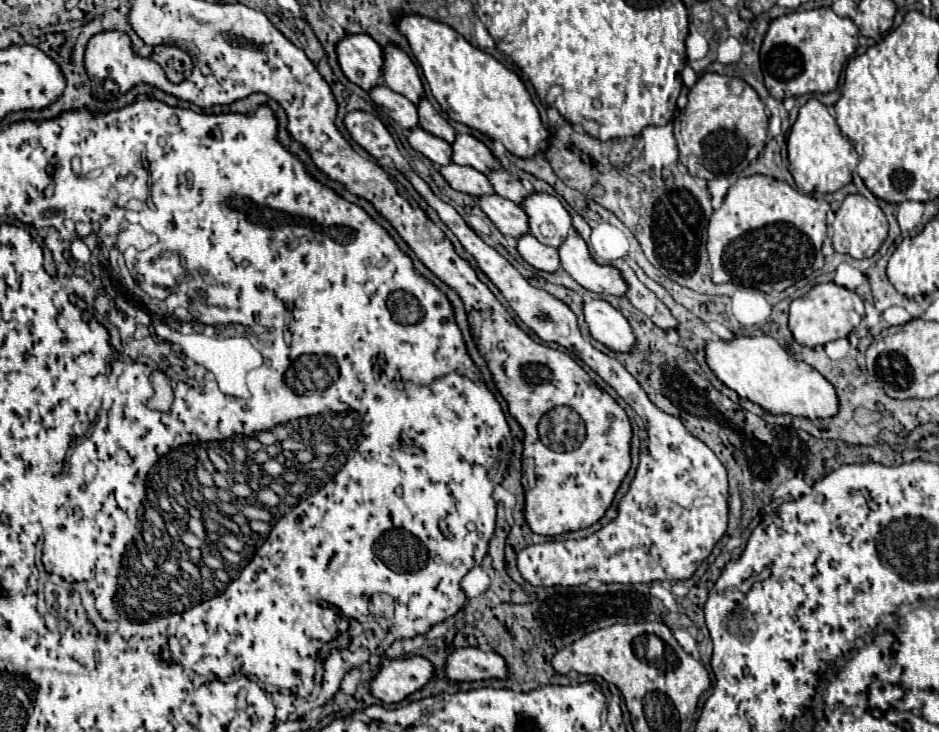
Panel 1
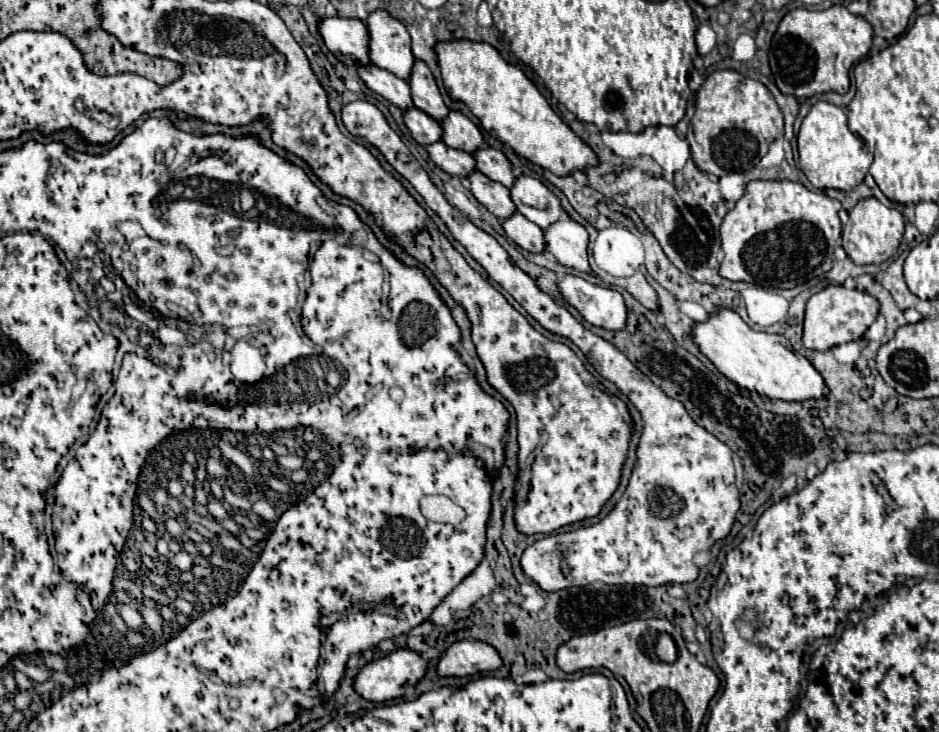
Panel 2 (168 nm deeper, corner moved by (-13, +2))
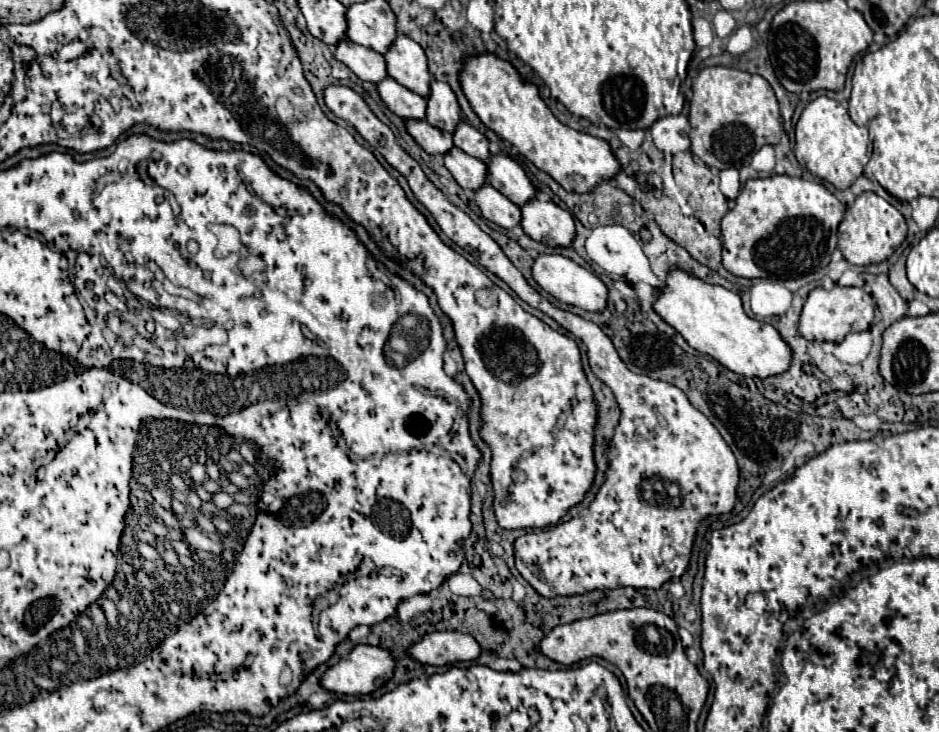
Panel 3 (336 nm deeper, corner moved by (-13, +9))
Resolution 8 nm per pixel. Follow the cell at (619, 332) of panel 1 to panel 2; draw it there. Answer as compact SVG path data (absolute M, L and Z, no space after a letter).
M563 275L557 279L557 289L563 301L575 307L591 325L609 331L619 331L625 327L627 307L619 291L593 285L575 275Z

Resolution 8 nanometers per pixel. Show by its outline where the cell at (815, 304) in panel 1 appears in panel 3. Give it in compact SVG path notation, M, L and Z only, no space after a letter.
M835 284L831 290L815 288L809 292L809 298L803 306L803 314L799 320L799 332L807 340L823 340L823 342L843 342L843 338L851 332L863 332L871 326L875 312L875 300L863 288L845 288Z

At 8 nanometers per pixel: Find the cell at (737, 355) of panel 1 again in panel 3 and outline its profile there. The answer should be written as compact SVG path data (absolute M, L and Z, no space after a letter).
M669 272L665 288L659 290L655 312L667 324L671 324L691 348L701 354L709 354L735 374L751 378L769 378L785 374L791 368L793 350L781 338L773 324L749 318L743 312L741 298L737 292L725 290L723 286L707 284L699 278L693 278L689 272Z

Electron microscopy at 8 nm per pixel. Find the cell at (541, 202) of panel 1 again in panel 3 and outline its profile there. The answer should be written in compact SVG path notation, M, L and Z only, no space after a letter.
M497 154L491 156L489 168L489 184L497 188L503 196L507 196L517 206L531 202L537 196L537 190L525 170L509 156Z

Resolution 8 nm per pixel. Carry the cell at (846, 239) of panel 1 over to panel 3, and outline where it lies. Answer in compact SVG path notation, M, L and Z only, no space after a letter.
M863 192L857 196L857 200L851 204L851 212L847 212L843 222L839 224L837 246L849 264L867 266L887 260L901 246L905 236L907 236L907 224L903 214L875 192Z

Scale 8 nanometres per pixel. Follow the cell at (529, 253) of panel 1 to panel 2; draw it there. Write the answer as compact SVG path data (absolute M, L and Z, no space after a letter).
M513 213L511 217L501 221L501 227L509 239L513 239L521 249L533 251L533 253L545 253L545 241L543 231L529 219L525 219L519 213Z

